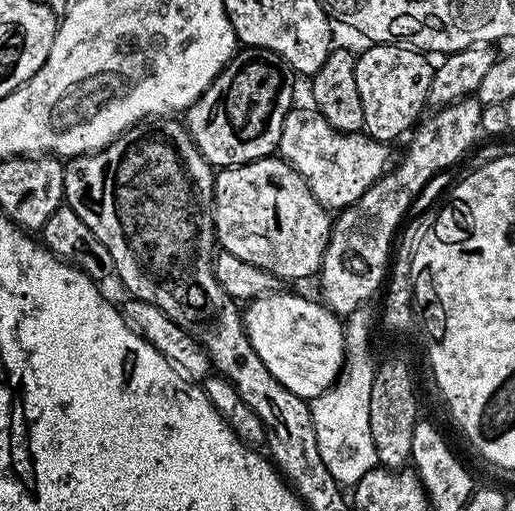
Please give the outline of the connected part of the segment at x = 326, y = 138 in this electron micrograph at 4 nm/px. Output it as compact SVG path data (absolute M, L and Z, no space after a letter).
M297 105L283 121L279 155L300 173L322 207L344 209L359 201L386 174L389 149L389 143L378 143L364 133L337 131L312 106Z

